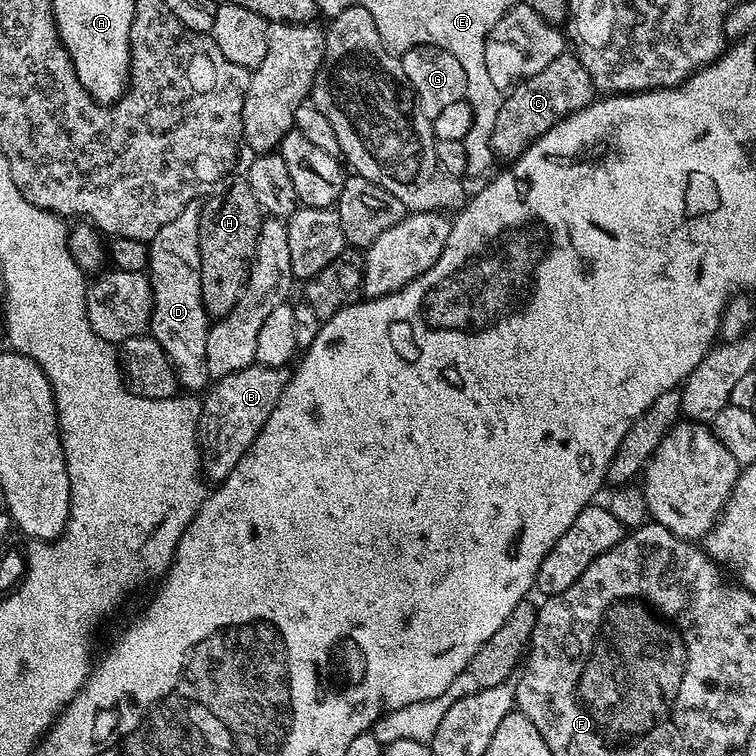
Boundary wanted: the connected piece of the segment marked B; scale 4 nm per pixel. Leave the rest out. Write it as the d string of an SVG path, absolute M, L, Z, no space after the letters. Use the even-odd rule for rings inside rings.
M253 362L248 368L219 377L203 393L196 438L200 441L202 472L209 481L224 480L226 474L238 466L262 426L266 426L266 418L274 414L274 406L278 406L278 398L282 398L289 375L287 367L267 368L265 364Z

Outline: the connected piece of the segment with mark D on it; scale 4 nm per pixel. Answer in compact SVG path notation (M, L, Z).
M200 200L190 202L174 222L166 222L148 244L148 266L152 281L151 336L170 358L180 379L181 389L196 394L207 389L206 338L210 327L208 311L202 298L202 262L200 261Z

